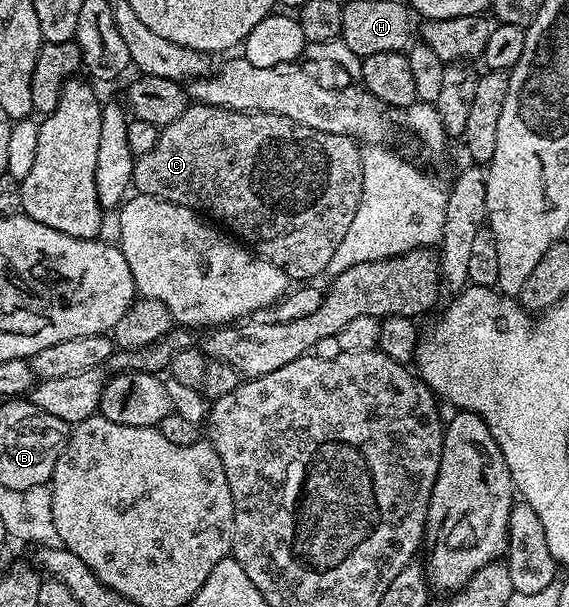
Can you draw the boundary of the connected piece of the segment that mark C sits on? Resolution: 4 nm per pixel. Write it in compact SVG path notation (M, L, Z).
M196 102L178 118L174 118L174 122L170 122L165 128L159 129L155 146L146 154L139 156L133 163L132 182L135 191L140 191L137 193L141 197L153 196L159 200L181 204L191 208L197 214L203 213L205 217L211 218L217 225L223 226L229 233L239 237L256 255L274 262L274 266L278 266L288 275L289 281L312 282L315 281L312 280L315 276L321 275L323 277L327 273L330 258L334 258L334 250L338 250L338 242L342 242L342 238L346 238L346 234L350 230L350 222L354 222L354 214L358 214L358 202L362 198L363 173L361 145L350 136L330 134L322 130L310 130L310 126L293 124L290 118L278 114L232 112L228 108L215 108L209 104Z

